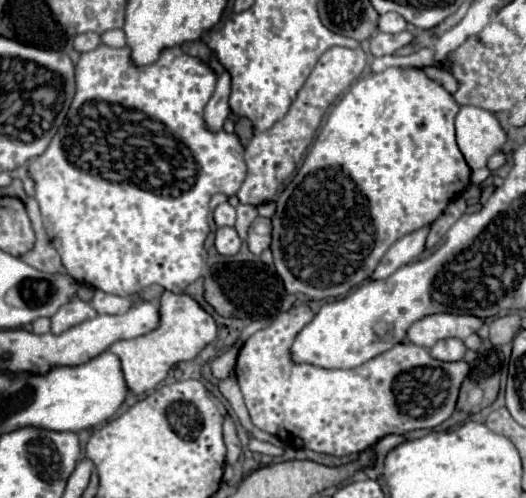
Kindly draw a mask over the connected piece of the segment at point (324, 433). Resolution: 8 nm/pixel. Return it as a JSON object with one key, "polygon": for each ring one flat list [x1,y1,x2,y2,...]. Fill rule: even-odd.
{"polygon":[[294,306,288,312,274,318,274,322,258,332,254,332,242,346,242,358,238,352,236,360,236,378,240,390,246,400,246,408,250,412,252,422,274,436,278,436,284,444,300,442,302,448,332,454,332,456,348,456,360,454,366,448,374,446,380,438,388,434,406,434,418,428,436,428,444,420,448,420,456,408,458,390,462,380,468,374,468,364,460,362,442,362,430,356,430,352,422,346,400,342,388,352,368,360,366,364,350,370,326,370,312,364,296,364,292,360,292,342,296,334,314,318,310,306]]}

